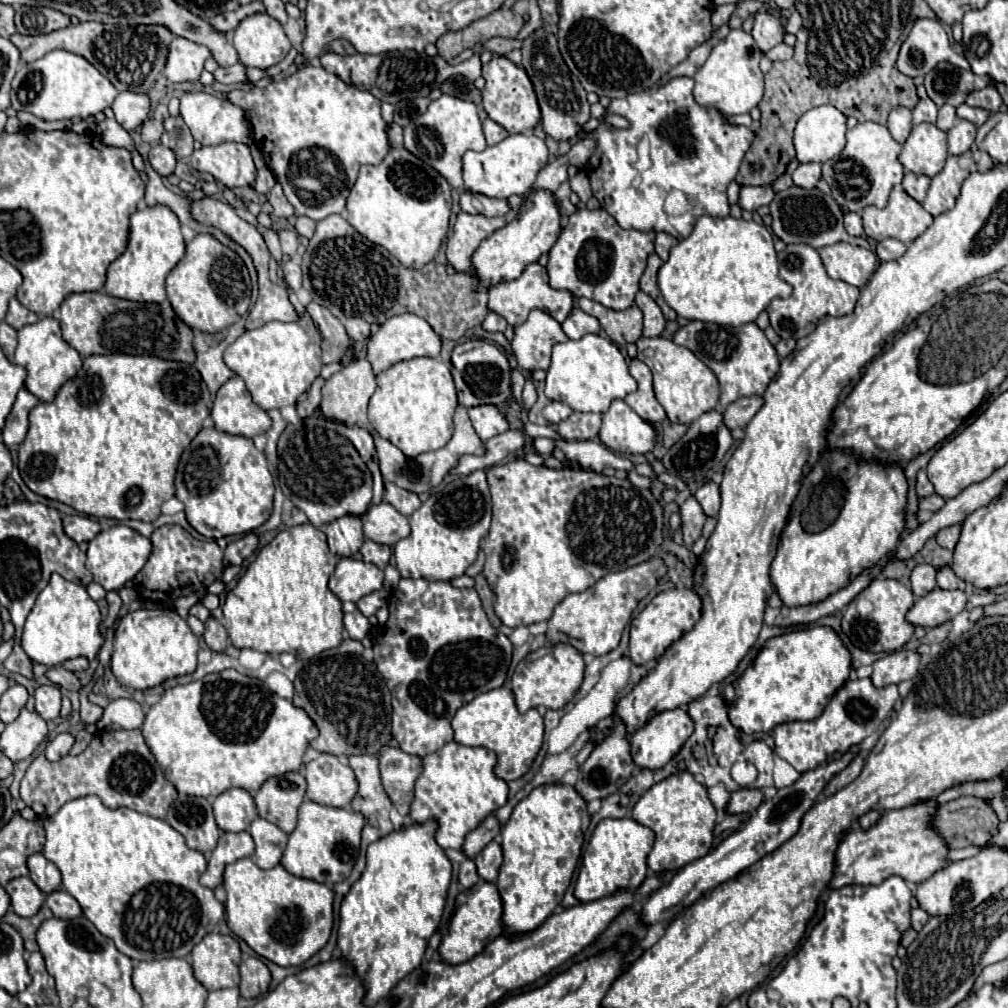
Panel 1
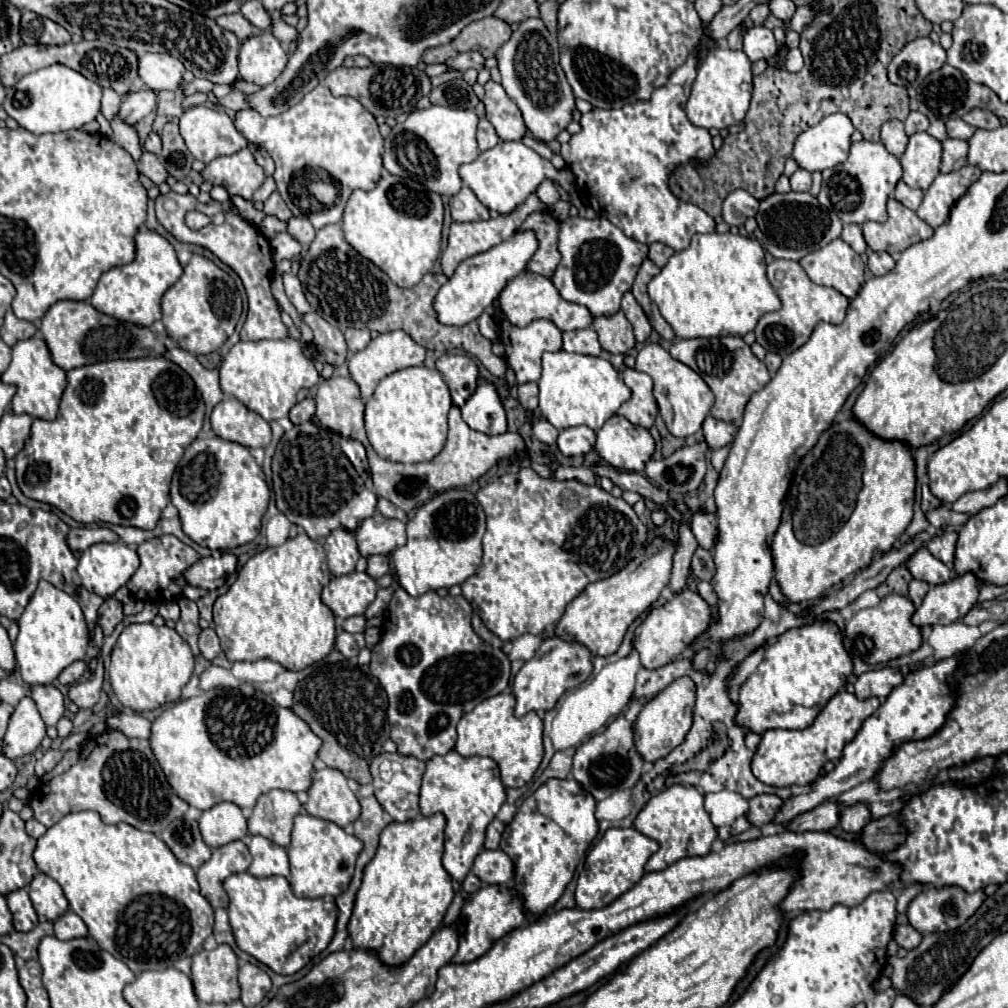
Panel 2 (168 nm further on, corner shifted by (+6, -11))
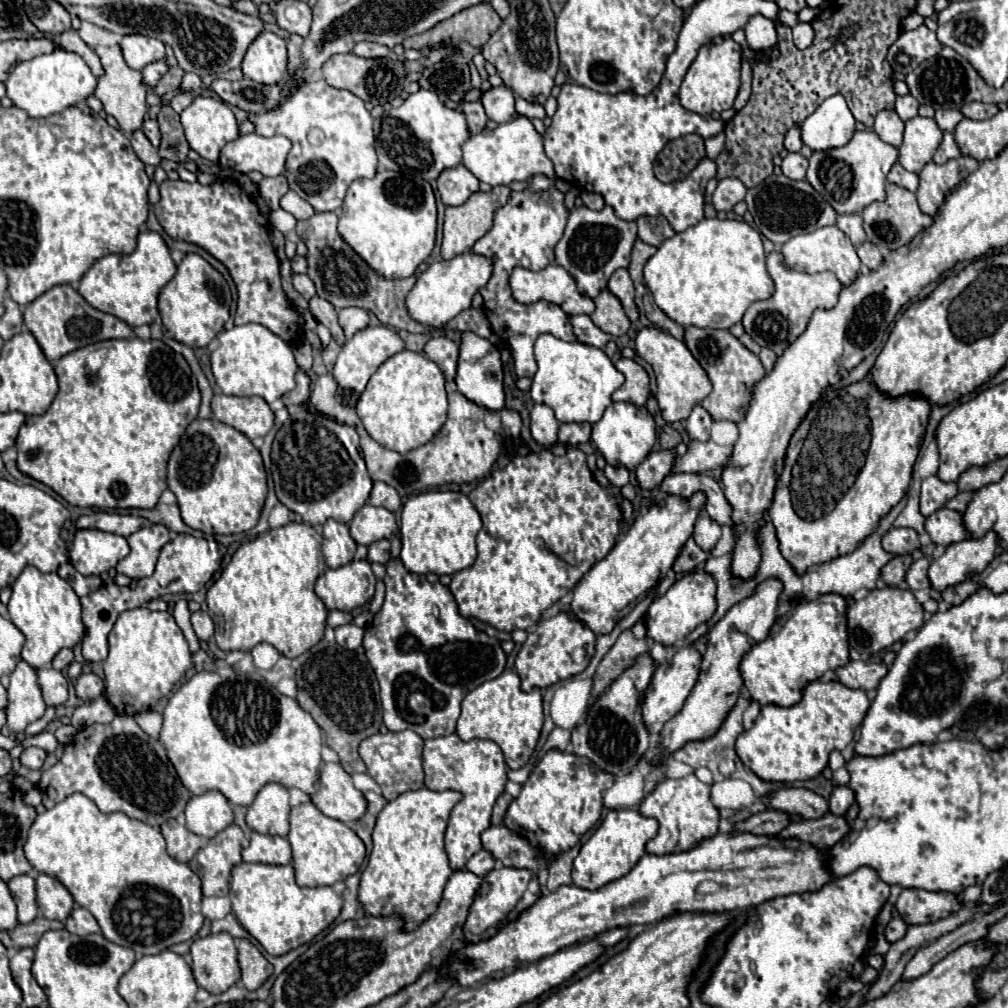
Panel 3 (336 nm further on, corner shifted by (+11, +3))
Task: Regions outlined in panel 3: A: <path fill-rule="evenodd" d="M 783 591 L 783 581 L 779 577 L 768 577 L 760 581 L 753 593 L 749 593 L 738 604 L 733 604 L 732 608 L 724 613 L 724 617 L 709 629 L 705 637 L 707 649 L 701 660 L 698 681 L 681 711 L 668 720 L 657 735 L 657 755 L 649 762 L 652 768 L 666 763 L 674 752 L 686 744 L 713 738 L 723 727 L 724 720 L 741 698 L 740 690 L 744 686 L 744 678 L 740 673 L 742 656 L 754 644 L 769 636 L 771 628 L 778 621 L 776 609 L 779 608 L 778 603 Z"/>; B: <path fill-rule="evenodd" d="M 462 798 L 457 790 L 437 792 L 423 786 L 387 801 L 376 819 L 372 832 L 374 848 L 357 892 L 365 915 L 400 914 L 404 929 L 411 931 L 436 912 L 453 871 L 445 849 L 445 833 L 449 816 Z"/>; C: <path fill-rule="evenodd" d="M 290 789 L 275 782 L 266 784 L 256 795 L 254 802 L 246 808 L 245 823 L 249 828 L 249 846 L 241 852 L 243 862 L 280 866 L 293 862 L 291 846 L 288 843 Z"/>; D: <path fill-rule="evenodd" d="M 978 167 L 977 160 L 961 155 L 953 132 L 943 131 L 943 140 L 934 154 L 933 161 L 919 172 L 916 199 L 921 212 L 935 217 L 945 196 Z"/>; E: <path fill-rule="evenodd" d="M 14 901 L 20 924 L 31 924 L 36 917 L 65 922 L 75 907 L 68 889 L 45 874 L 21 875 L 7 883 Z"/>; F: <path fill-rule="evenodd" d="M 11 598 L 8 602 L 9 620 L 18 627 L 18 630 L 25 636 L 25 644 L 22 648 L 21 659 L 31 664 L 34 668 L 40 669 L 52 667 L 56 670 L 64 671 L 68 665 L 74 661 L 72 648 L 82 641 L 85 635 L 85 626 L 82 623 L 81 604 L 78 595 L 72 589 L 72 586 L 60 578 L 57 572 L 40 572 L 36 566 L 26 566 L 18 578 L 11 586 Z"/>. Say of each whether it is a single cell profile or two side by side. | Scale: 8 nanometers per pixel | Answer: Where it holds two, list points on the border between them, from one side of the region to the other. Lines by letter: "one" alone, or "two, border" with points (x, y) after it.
A: one
B: one
C: two, border (250, 832), (253, 830), (259, 833), (286, 837)
D: two, border (960, 155), (941, 163), (935, 163), (933, 160)
E: two, border (35, 876), (36, 905), (40, 915)
F: two, border (71, 649), (63, 648), (51, 660), (51, 666)

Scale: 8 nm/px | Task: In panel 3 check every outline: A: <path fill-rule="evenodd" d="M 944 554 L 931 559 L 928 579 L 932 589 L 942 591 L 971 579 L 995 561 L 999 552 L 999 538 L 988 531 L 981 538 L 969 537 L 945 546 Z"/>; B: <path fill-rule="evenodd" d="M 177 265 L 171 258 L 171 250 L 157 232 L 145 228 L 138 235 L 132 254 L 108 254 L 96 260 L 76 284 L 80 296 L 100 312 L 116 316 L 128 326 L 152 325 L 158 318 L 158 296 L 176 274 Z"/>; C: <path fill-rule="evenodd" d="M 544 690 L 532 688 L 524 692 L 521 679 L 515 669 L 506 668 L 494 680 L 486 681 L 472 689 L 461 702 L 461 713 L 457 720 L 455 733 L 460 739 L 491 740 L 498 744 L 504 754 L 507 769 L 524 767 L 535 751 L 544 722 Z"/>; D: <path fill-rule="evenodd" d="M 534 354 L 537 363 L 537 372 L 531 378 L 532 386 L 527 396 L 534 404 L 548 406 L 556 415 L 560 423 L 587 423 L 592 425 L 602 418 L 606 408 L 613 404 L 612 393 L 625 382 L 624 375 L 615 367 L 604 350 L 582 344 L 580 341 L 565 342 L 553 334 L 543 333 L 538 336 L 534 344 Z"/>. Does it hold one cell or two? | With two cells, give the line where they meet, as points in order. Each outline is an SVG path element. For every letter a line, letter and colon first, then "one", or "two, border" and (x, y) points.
A: one
B: one
C: one
D: one

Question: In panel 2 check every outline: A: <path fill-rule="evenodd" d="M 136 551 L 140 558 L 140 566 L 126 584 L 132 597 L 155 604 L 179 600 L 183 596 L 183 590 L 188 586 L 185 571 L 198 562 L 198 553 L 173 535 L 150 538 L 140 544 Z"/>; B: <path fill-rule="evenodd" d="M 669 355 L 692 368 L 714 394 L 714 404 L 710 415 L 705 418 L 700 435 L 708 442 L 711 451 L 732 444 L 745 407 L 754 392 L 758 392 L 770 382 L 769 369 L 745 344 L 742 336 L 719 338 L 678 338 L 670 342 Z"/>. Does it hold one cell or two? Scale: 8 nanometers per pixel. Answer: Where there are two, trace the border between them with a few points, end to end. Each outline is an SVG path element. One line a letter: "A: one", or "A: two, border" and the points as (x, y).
A: one
B: two, border (710, 415), (724, 421), (735, 421), (738, 424)

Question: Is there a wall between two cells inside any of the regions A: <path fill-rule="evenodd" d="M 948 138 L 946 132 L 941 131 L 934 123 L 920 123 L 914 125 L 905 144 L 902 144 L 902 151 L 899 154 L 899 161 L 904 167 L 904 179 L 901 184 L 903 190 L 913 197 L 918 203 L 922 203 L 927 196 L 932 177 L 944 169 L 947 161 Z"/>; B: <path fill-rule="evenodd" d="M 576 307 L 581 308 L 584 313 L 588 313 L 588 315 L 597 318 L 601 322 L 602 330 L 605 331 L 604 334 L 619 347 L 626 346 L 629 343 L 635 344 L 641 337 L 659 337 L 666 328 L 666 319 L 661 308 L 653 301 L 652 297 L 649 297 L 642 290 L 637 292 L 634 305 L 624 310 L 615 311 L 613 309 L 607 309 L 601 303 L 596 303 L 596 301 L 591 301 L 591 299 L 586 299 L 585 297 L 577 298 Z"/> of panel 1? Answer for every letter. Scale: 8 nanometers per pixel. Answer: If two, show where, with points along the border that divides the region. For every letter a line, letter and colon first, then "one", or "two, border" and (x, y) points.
A: two, border (905, 171), (925, 174), (930, 178)
B: two, border (634, 304), (642, 313), (642, 336)

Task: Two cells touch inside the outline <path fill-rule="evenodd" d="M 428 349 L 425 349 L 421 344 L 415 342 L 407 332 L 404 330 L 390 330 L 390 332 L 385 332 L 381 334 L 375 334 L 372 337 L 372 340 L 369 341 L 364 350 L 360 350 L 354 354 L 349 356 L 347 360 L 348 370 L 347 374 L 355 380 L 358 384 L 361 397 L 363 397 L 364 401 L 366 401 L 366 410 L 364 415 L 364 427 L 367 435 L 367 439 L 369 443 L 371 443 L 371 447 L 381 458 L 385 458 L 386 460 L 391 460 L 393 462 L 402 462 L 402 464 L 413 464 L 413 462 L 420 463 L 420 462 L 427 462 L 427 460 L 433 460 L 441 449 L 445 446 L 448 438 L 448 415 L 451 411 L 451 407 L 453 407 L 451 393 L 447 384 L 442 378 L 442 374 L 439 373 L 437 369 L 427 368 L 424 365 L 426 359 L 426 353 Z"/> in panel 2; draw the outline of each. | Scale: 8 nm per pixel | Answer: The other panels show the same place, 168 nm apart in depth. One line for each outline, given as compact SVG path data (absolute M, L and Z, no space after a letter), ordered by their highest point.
M397 329L390 330L390 332L375 334L364 350L360 350L349 356L347 360L347 374L358 384L361 397L366 401L372 396L379 382L381 382L383 378L389 376L389 374L404 370L404 368L424 366L427 352L428 349L425 349L418 342L415 342L404 330Z
M413 366L389 374L366 400L364 427L371 447L381 458L402 464L433 460L448 438L451 393L442 374L427 366Z

